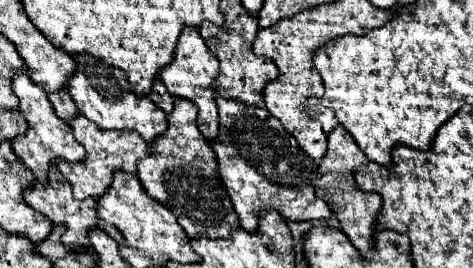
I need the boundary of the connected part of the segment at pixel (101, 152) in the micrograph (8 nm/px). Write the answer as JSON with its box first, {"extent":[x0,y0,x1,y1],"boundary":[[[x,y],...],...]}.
{"extent":[59,115,149,199],"boundary":[[[77,115],[77,119],[73,119],[71,129],[77,137],[77,141],[87,149],[87,159],[83,163],[59,163],[59,171],[65,175],[65,179],[69,179],[69,183],[73,185],[73,195],[75,199],[85,199],[85,197],[103,197],[103,193],[111,187],[113,175],[117,171],[125,171],[131,175],[137,175],[137,161],[145,159],[149,155],[149,145],[141,139],[141,135],[137,131],[127,131],[127,129],[101,129],[95,127],[95,123],[91,123],[89,119],[83,119],[83,115]]]}

